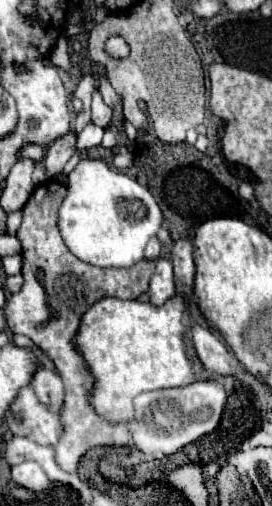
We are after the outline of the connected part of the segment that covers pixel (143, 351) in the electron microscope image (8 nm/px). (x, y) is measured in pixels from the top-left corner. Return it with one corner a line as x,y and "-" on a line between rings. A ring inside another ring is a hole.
173,296
161,308
149,302
103,298
83,314
79,332
75,334
75,350
83,356
91,376
95,376
95,388
91,390
91,406
95,408
95,412
99,412
99,416
107,418
111,424
127,424
135,418
133,400
137,394
161,388
187,386
195,380
183,344
183,334
187,332
187,328
181,322
183,312
183,300
179,296

